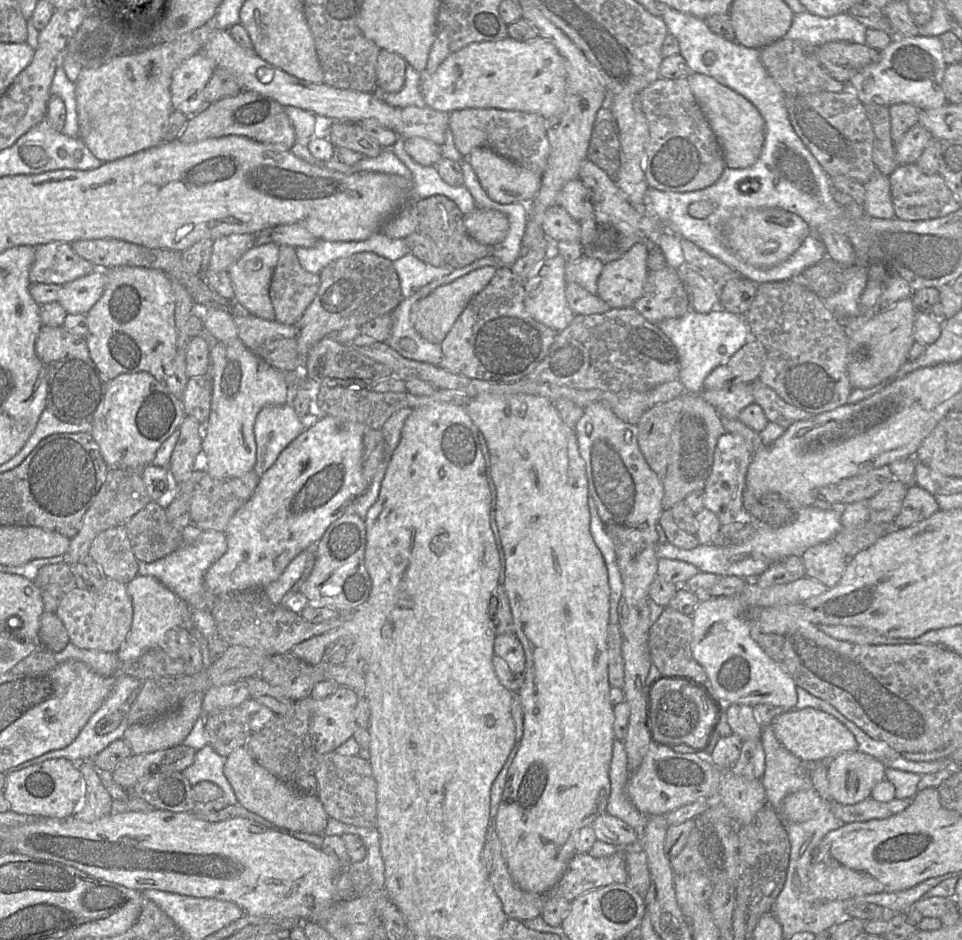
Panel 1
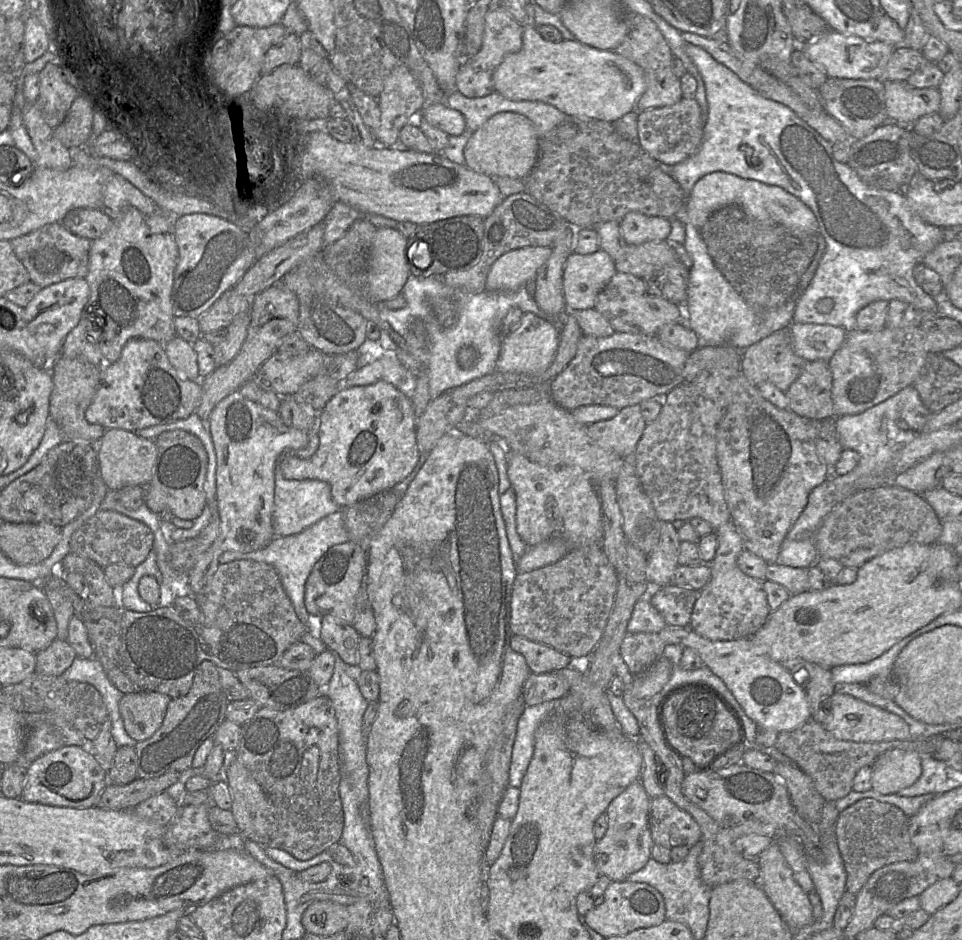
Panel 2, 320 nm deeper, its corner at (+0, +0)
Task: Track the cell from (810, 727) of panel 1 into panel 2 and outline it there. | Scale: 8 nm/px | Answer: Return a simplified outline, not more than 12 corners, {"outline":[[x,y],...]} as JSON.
{"outline":[[843,693],[827,701],[835,738],[911,739],[900,716]]}

